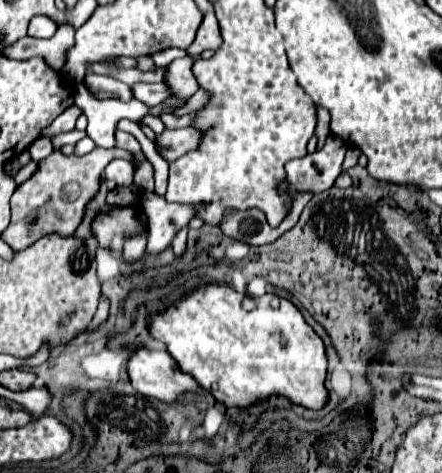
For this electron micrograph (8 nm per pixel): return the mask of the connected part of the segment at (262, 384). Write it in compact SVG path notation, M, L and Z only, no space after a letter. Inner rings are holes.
M208 284L180 302L172 304L166 314L150 318L152 338L166 344L178 366L190 374L206 392L216 396L228 408L250 408L270 396L282 396L288 402L308 408L322 410L328 404L328 390L324 386L328 356L322 338L306 324L302 312L286 298L264 294L256 300L254 310L242 308L244 296L230 286Z

